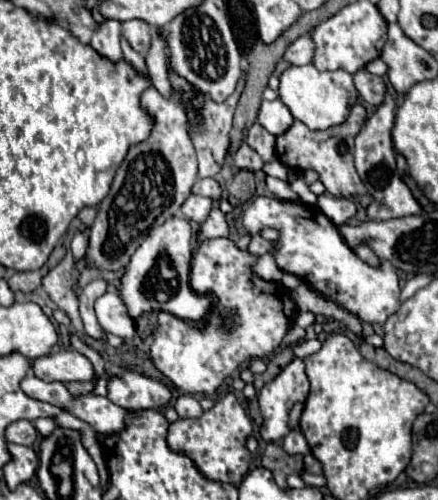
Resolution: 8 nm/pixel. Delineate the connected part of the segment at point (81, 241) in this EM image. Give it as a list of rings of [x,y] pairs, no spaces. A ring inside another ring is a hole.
[[[88,229],[84,233],[76,233],[74,239],[72,239],[72,255],[74,255],[74,261],[80,261],[84,255],[86,255],[86,243],[88,243]]]

